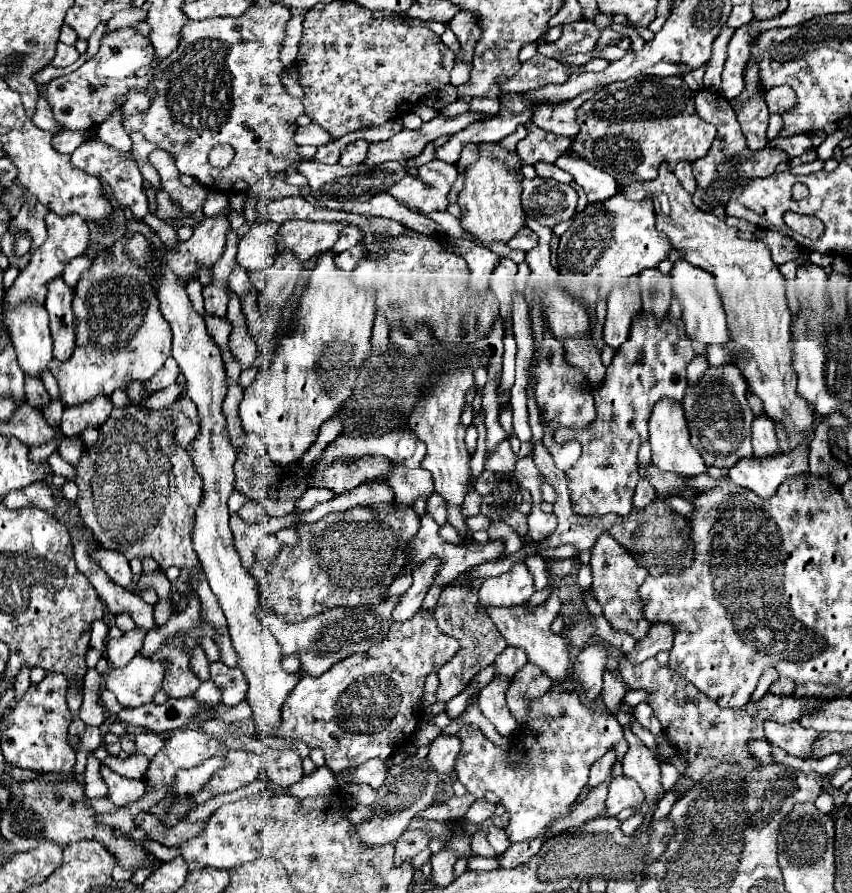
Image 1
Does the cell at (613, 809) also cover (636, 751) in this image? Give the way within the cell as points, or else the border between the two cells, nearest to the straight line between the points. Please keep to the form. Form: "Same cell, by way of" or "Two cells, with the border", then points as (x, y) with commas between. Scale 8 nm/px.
Two cells, with the border (625, 777), (637, 781), (637, 784), (645, 793), (645, 799), (637, 808)

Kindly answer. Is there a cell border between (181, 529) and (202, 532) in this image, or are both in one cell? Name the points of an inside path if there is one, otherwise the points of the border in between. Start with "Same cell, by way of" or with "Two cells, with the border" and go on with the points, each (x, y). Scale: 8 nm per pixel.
Two cells, with the border (200, 477), (203, 481), (203, 497), (195, 512), (195, 523), (193, 524), (191, 538), (193, 550), (197, 553), (204, 577), (210, 586)

